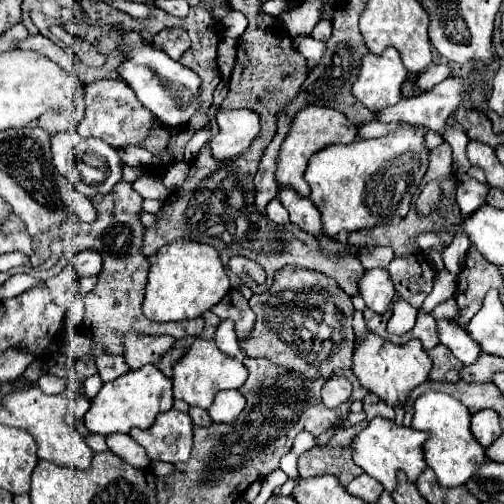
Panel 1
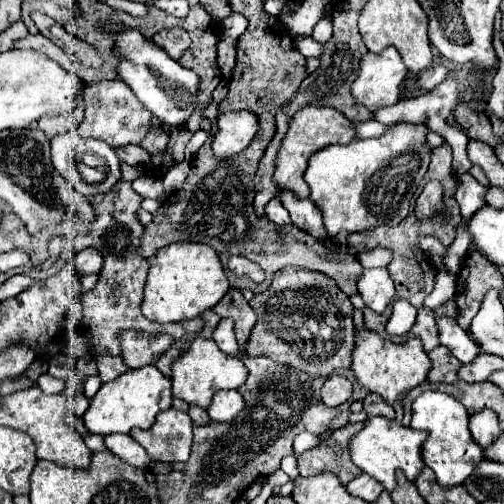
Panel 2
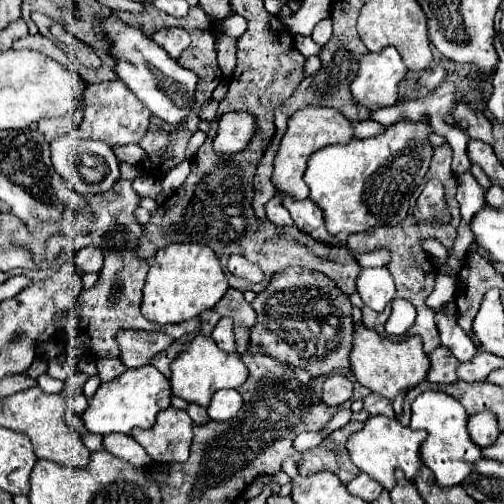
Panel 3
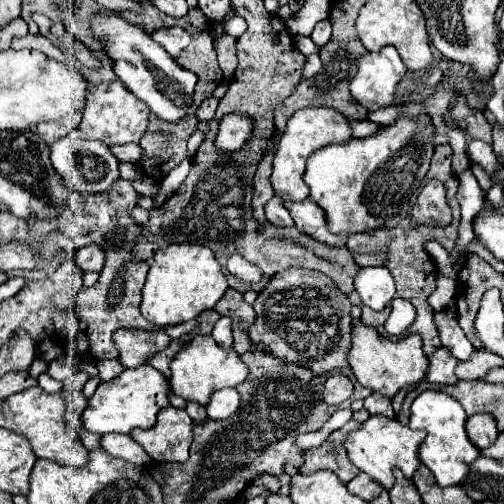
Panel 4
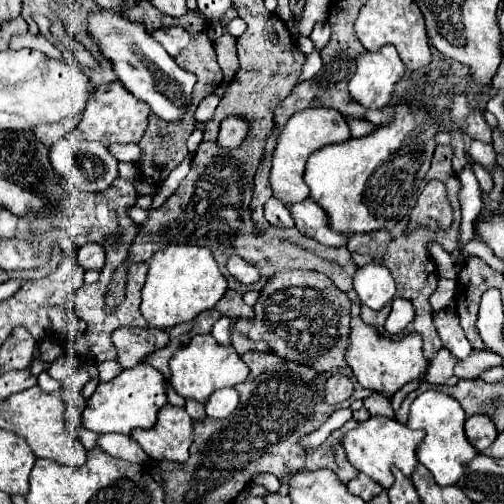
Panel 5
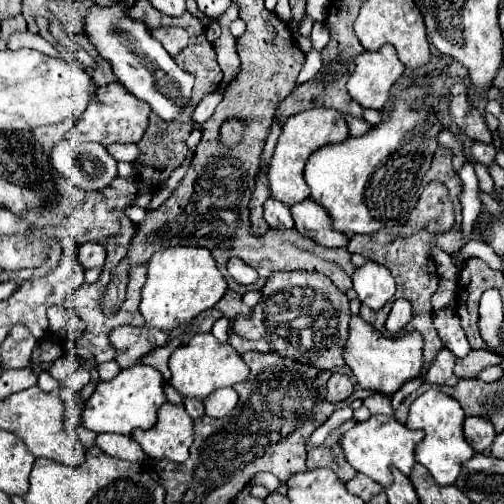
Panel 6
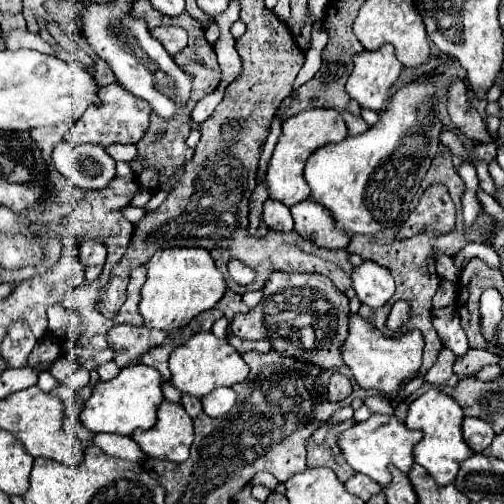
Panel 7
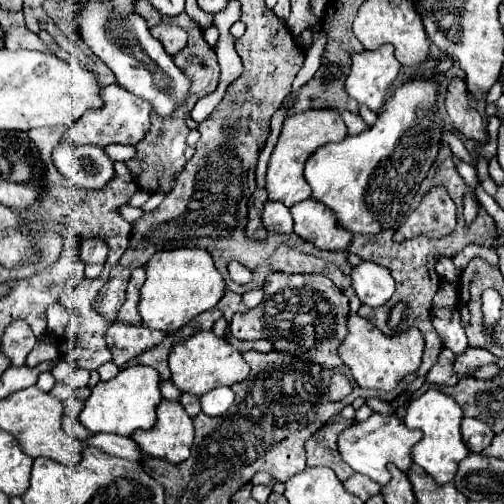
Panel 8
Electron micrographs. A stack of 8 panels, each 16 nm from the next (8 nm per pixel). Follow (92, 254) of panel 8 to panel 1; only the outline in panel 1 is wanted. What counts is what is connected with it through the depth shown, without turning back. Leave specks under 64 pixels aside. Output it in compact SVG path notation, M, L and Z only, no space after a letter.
M84 250L84 252L76 254L76 258L74 258L74 270L76 270L78 278L96 276L100 272L100 268L102 268L102 258L94 250Z

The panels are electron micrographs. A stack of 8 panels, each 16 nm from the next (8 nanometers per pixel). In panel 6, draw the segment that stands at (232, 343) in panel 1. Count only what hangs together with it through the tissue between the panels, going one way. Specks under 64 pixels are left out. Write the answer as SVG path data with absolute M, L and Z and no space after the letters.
M220 318L216 324L214 324L214 328L212 328L212 334L214 334L214 338L218 338L218 342L224 342L224 344L228 344L228 338L230 338L230 320L228 318Z

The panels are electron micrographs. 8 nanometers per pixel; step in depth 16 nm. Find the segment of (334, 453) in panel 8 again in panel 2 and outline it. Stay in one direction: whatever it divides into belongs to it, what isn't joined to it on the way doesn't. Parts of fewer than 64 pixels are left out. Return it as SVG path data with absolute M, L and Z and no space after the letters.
M358 422L346 428L340 428L332 434L332 438L312 450L306 450L298 460L298 472L300 476L316 476L322 472L336 474L340 478L340 484L348 484L356 476L362 474L362 470L352 462L348 442L354 434L358 434L366 422Z

